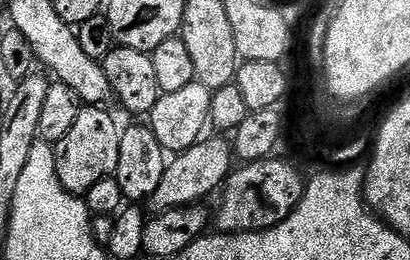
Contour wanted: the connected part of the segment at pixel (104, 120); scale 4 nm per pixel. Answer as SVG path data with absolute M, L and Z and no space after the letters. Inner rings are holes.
M97 104L82 105L71 132L55 143L55 172L67 192L83 196L94 184L99 184L99 180L116 175L121 132L122 127L117 126L105 108Z

